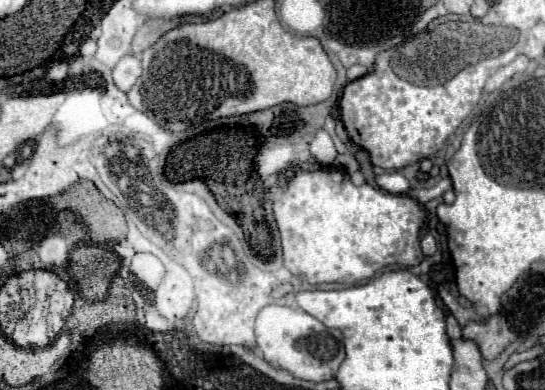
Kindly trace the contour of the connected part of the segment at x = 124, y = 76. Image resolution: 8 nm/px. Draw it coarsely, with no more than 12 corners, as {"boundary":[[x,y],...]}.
{"boundary":[[125,56],[113,70],[113,82],[129,92],[141,76],[139,56]]}

